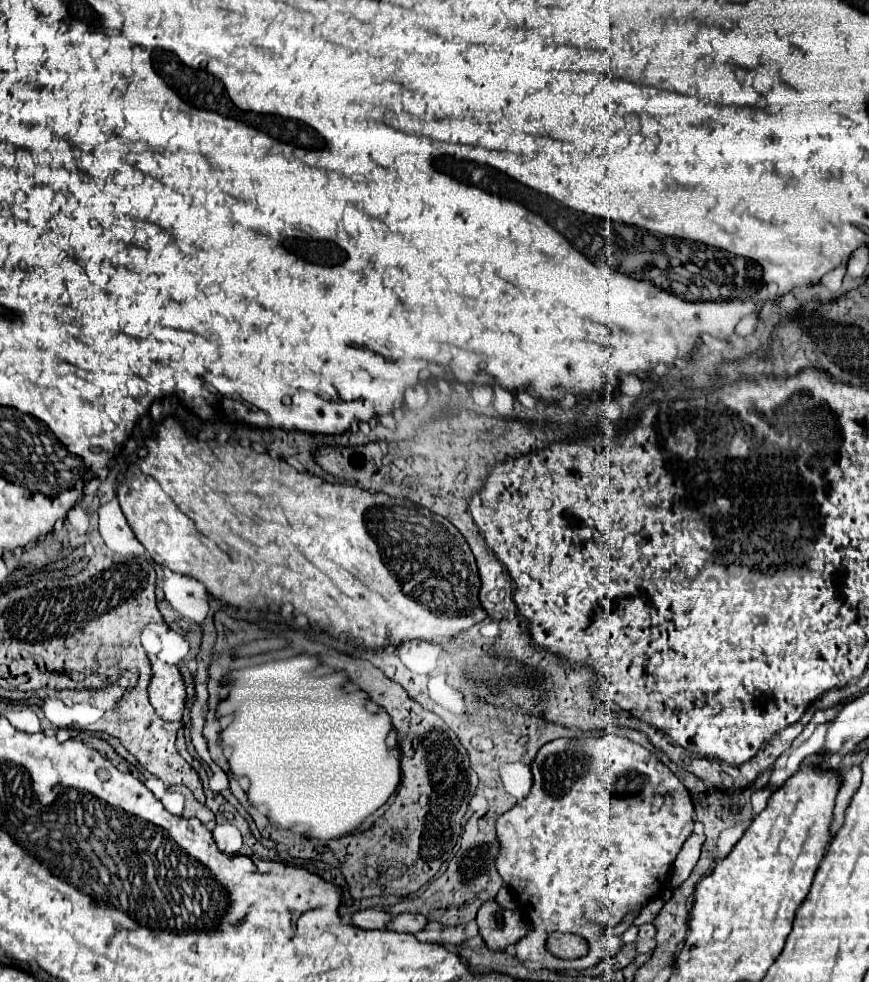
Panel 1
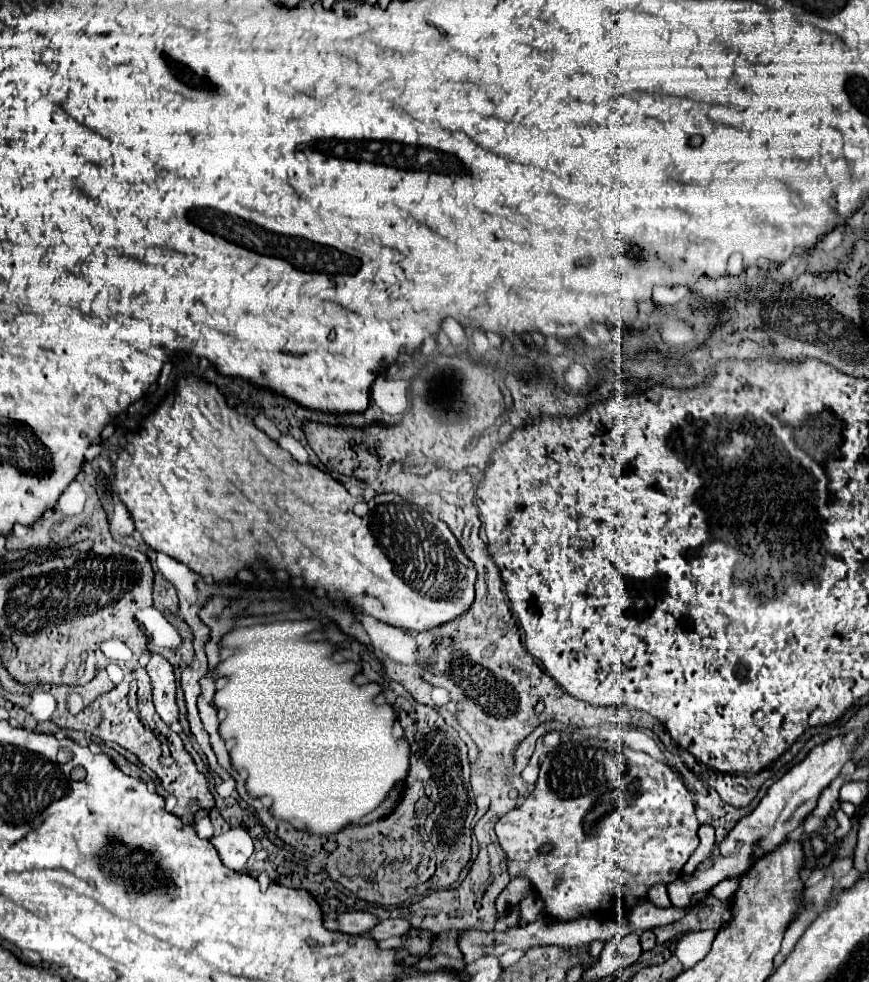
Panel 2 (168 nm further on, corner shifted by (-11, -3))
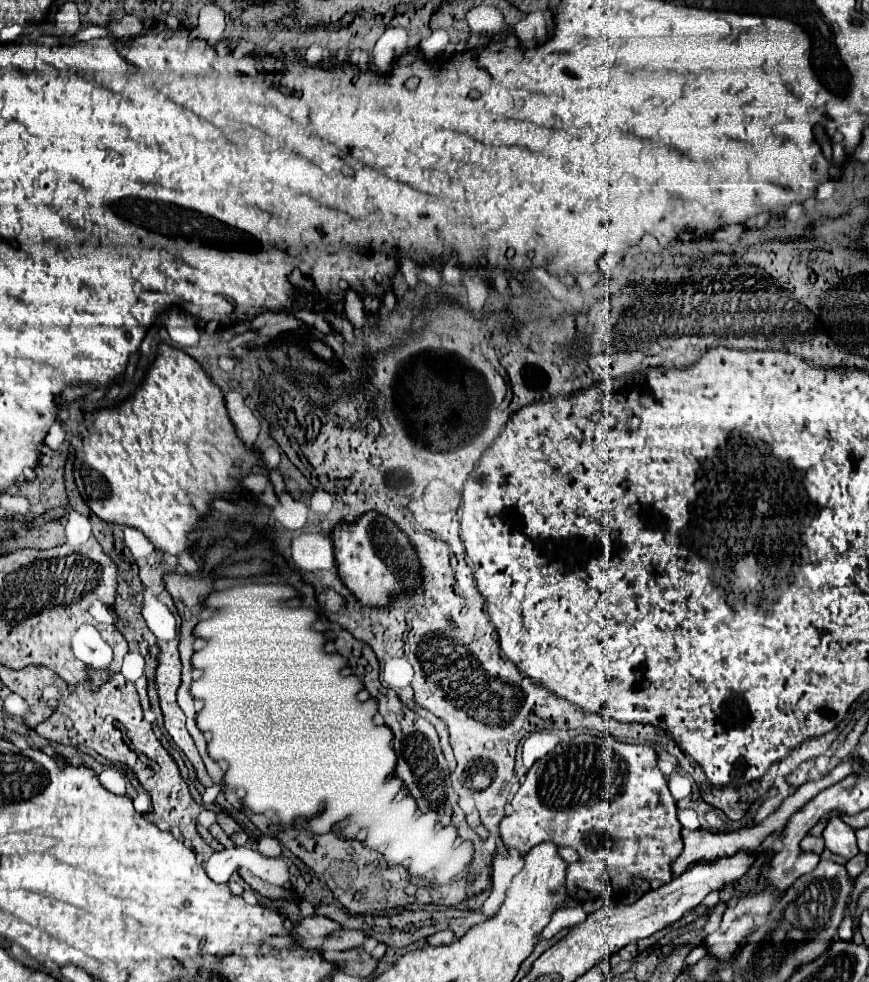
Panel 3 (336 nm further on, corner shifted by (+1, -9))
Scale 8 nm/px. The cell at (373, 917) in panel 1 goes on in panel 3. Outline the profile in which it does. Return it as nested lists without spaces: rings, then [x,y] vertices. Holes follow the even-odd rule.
[[[312,915],[312,917],[304,917],[292,933],[298,935],[298,937],[324,937],[324,935],[330,935],[332,931],[336,931],[336,929],[340,929],[338,923],[334,923],[326,917]]]

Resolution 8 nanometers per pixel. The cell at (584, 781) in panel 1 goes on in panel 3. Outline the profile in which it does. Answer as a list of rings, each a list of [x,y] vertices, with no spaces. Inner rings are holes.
[[[576,735],[562,741],[528,769],[526,781],[512,799],[512,807],[514,813],[500,823],[506,847],[526,855],[534,845],[554,841],[560,847],[574,847],[580,853],[582,861],[568,865],[566,873],[568,895],[576,901],[600,897],[608,883],[606,879],[632,879],[638,875],[644,879],[660,879],[666,884],[672,879],[670,863],[682,851],[682,825],[676,817],[676,801],[668,791],[668,781],[658,769],[658,755],[650,745],[630,745],[596,735]]]

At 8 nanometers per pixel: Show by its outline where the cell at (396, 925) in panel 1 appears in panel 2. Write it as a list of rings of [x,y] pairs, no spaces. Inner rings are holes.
[[[386,919],[386,921],[380,921],[370,931],[370,937],[374,937],[376,941],[382,941],[382,939],[388,939],[388,937],[402,937],[410,929],[412,929],[412,925],[408,925],[408,921],[404,921],[404,919]]]

